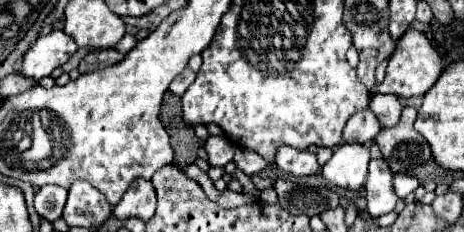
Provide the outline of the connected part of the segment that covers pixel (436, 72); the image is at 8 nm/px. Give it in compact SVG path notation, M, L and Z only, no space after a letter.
M409 29L399 41L395 53L389 57L389 67L387 67L387 77L383 83L377 83L373 87L373 93L393 93L397 97L415 97L415 95L425 95L439 75L443 73L445 65L437 49L429 43L425 33L417 29Z

